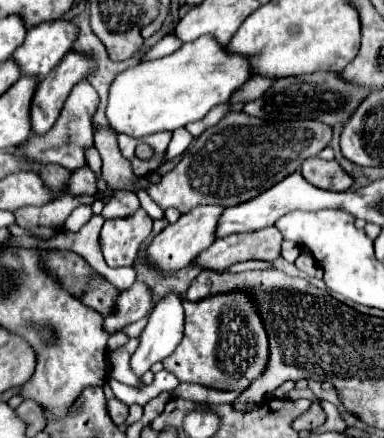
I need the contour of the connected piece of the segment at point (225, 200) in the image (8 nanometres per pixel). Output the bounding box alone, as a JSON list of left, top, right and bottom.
[94,112,332,214]

